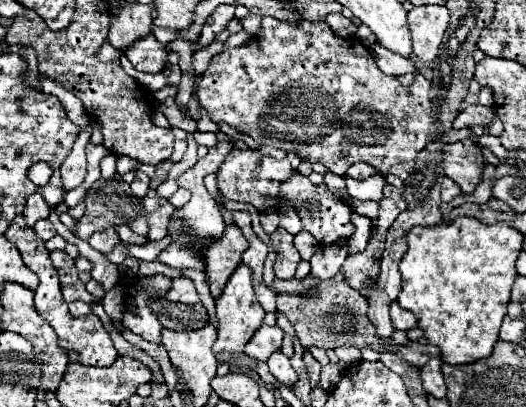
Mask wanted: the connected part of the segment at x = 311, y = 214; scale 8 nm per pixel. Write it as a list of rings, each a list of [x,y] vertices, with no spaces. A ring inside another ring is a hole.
[[[294,172],[288,180],[280,184],[280,196],[266,196],[266,204],[268,212],[276,212],[284,204],[296,206],[302,220],[302,228],[308,230],[318,240],[318,244],[324,246],[334,244],[340,238],[348,238],[354,232],[354,226],[350,222],[350,206],[344,204],[340,198],[336,198],[326,184],[312,184],[300,172]]]

